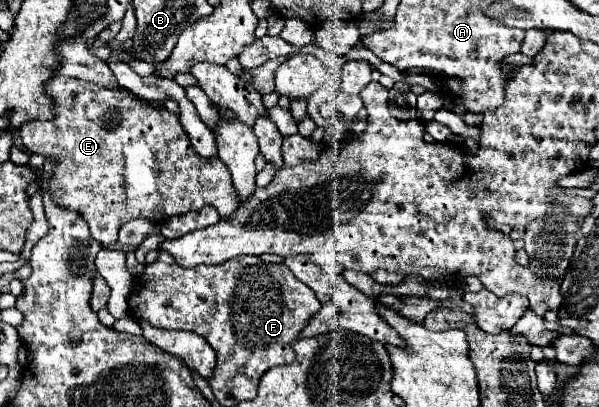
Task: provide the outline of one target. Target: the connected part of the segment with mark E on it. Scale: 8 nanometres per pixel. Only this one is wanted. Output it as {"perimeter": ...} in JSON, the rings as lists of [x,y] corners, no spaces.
{"perimeter":[[[50,77],[46,81],[46,93],[54,101],[54,119],[26,121],[20,127],[22,143],[28,151],[58,159],[58,169],[50,181],[54,201],[58,199],[58,205],[78,211],[86,219],[92,237],[104,247],[118,243],[120,227],[136,217],[164,223],[168,217],[212,205],[220,213],[220,219],[228,219],[238,209],[238,195],[234,195],[230,171],[226,171],[222,159],[202,159],[196,153],[178,113],[172,113],[166,107],[154,107],[154,101],[146,101],[124,87],[118,87],[118,91],[106,91],[106,87],[74,77]]]}

